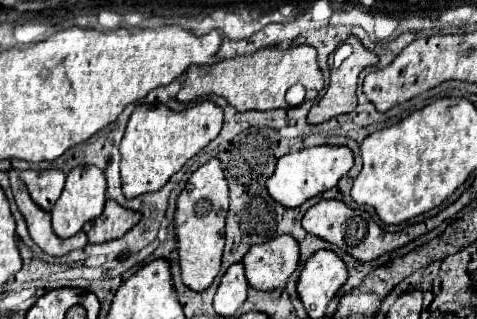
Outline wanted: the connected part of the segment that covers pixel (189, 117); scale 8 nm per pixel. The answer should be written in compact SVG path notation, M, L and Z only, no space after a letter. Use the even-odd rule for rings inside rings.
M202 100L184 112L172 112L164 104L138 104L128 120L126 134L120 144L122 154L122 192L126 198L136 198L146 192L160 190L172 174L176 174L194 154L198 154L222 128L222 110Z

